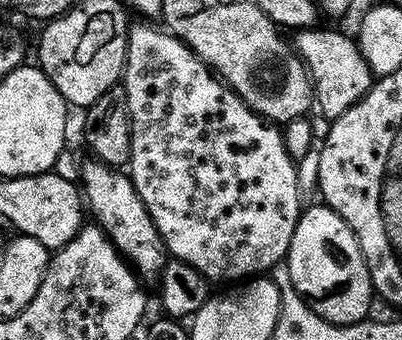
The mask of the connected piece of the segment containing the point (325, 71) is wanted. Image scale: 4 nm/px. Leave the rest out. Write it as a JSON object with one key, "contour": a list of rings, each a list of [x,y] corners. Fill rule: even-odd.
{"contour":[[[314,26],[308,30],[296,33],[297,45],[295,51],[309,70],[309,78],[313,81],[313,99],[315,108],[324,119],[332,122],[343,114],[359,98],[369,92],[371,71],[368,62],[358,48],[356,39],[352,35],[344,36],[341,32],[332,32],[329,28]]]}

